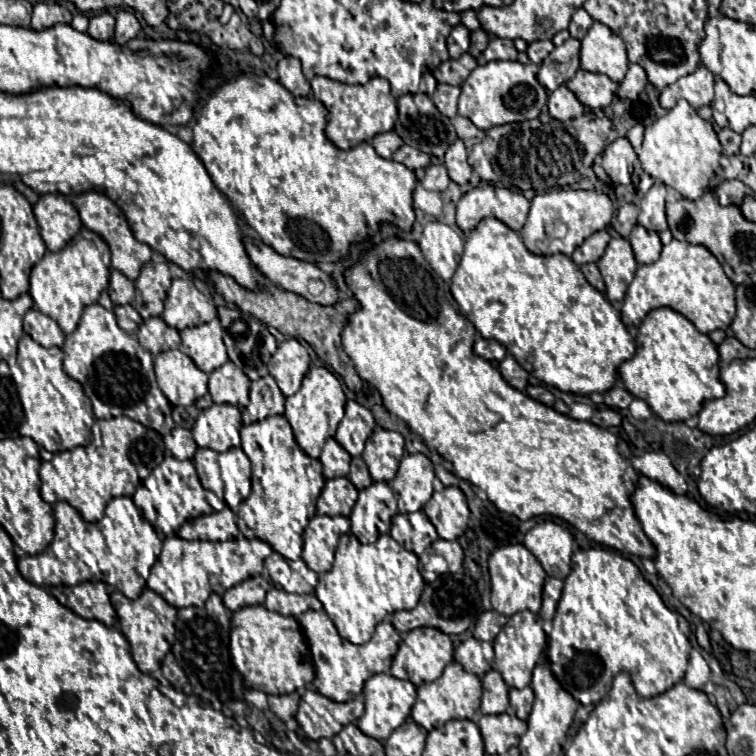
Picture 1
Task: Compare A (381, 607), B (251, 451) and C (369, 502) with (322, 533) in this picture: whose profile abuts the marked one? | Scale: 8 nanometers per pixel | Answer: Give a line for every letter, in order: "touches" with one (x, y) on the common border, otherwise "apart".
A: touches (334, 554)
B: touches (302, 535)
C: touches (349, 524)

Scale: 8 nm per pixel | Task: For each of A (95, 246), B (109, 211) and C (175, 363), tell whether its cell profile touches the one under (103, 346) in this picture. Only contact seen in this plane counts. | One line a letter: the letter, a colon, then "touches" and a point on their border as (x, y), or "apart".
A: touches (80, 317)
B: apart
C: touches (157, 383)

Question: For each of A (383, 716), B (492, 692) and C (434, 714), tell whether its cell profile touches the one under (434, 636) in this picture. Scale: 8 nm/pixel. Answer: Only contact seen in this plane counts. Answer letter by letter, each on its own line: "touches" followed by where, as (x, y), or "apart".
A: touches (403, 679)
B: apart
C: touches (438, 677)

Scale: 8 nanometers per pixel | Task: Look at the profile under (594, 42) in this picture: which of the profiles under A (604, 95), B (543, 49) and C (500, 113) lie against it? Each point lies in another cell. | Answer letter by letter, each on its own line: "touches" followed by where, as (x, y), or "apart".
A: touches (599, 73)
B: apart
C: apart

